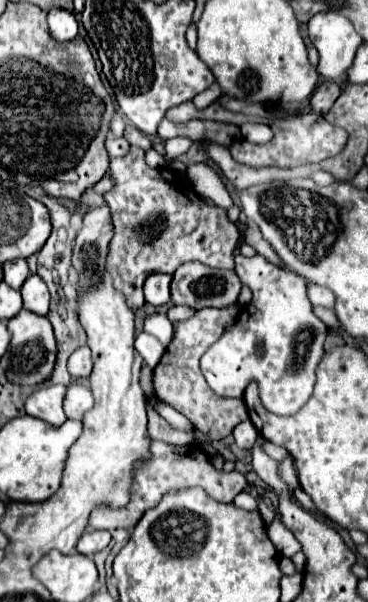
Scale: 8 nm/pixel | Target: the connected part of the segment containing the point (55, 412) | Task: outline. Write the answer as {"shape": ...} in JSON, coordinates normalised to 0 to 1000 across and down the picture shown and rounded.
{"shape":[[[141,640],[141,643],[114,643],[92,650],[71,663],[71,686],[152,709],[168,706],[179,699],[179,689],[168,679],[174,653],[179,653],[174,640]]]}

